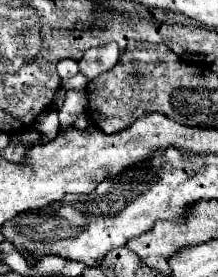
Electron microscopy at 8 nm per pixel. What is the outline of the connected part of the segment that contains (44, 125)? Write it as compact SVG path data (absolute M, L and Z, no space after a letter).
M49 108L45 110L39 118L37 118L37 124L35 128L43 134L43 140L41 142L49 142L51 138L57 136L59 132L59 120L57 120L57 110L55 108Z

